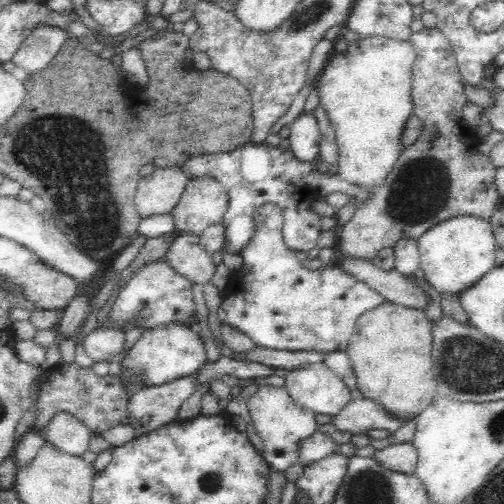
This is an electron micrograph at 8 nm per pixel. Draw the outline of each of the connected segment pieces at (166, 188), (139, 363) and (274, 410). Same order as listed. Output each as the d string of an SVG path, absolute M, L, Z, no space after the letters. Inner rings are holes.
M156 166L152 174L139 180L136 188L134 206L140 218L171 214L188 182L180 168Z
M164 324L144 331L120 362L121 382L130 386L159 385L195 374L207 363L199 332L187 324Z
M264 384L247 399L247 407L258 436L264 440L264 450L260 452L262 460L270 469L284 472L299 462L298 447L300 441L307 439L317 431L314 420L316 413L296 404L284 387Z

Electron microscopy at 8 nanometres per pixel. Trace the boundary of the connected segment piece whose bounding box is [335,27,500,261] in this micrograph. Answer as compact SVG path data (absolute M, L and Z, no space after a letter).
M423 27L412 34L409 42L416 52L412 72L412 116L422 121L421 131L414 144L400 151L393 170L384 178L382 186L370 188L370 198L358 203L351 220L337 231L336 248L348 257L371 261L381 248L393 248L395 242L402 237L418 239L439 222L464 214L489 221L493 212L500 206L499 194L494 185L496 166L489 155L478 152L482 143L463 120L463 107L468 99L464 92L464 80L457 68L455 53L449 40L436 27Z

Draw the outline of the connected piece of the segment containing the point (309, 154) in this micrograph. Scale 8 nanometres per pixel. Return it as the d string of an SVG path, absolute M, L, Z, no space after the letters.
M312 113L298 116L290 124L290 134L287 138L290 142L291 153L300 162L307 162L314 166L314 160L319 158L321 139L315 116Z

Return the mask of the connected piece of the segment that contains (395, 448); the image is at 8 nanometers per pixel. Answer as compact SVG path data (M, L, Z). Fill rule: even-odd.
M410 442L392 444L382 449L376 449L373 459L384 465L388 470L412 474L417 465L418 453Z

